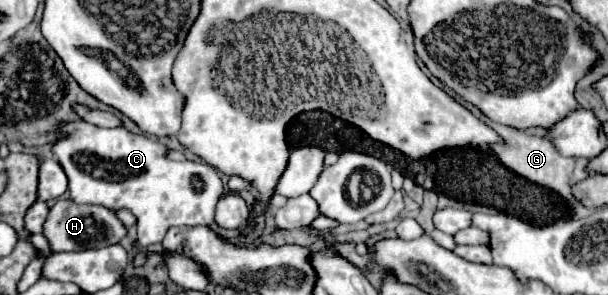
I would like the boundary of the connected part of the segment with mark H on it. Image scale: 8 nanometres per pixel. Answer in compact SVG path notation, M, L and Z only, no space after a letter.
M59 198L47 214L47 220L43 224L43 236L49 242L51 254L57 252L81 252L91 248L107 248L113 244L121 244L123 238L127 238L125 224L117 218L117 214L105 206L87 206L87 204L75 204L73 200Z

